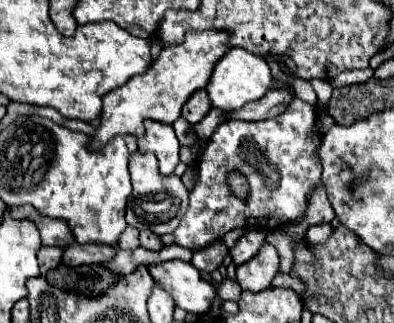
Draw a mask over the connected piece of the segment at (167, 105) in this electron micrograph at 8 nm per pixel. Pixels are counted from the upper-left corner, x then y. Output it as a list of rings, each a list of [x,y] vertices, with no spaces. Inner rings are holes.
[[[190,30],[186,34],[186,40],[182,44],[170,44],[166,46],[160,56],[154,60],[154,64],[148,68],[146,74],[130,78],[124,86],[112,90],[104,96],[104,108],[102,108],[102,122],[98,126],[98,132],[92,136],[94,150],[100,150],[108,144],[110,138],[116,134],[134,134],[142,136],[144,126],[142,122],[146,118],[172,124],[180,114],[182,106],[186,104],[186,98],[194,94],[198,88],[206,88],[208,80],[214,72],[214,66],[218,60],[228,52],[228,34],[226,30]]]

